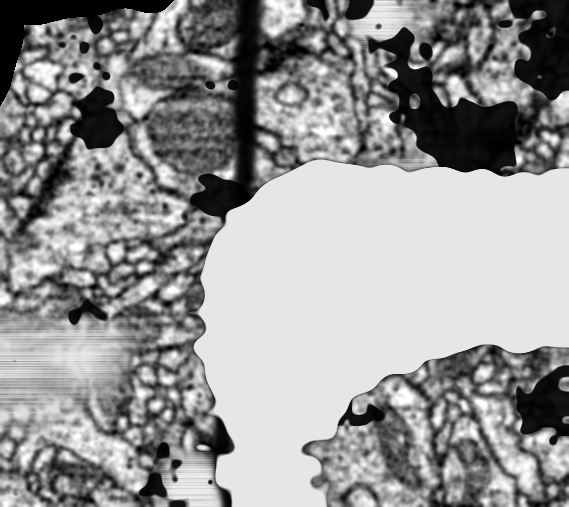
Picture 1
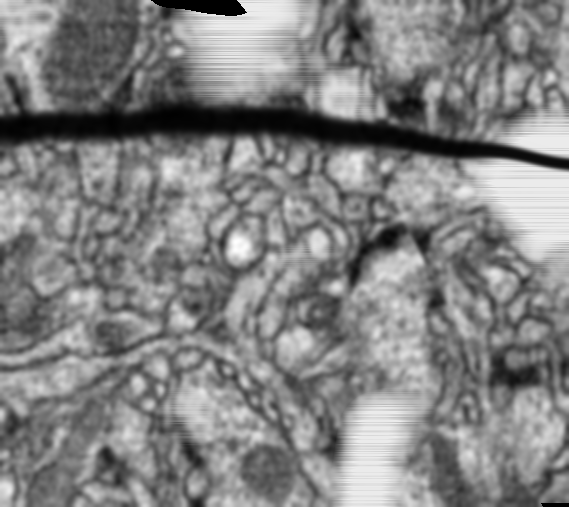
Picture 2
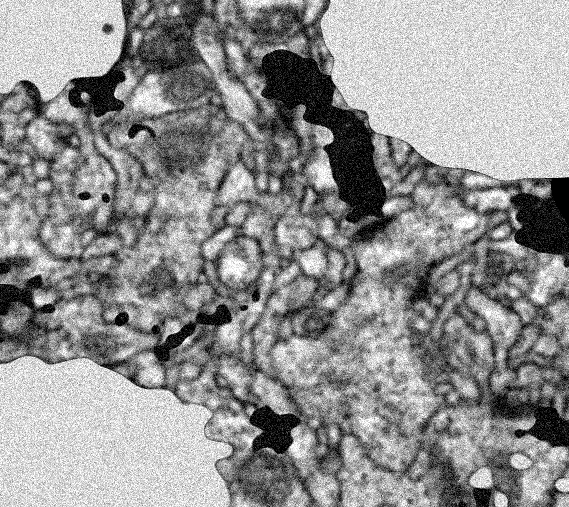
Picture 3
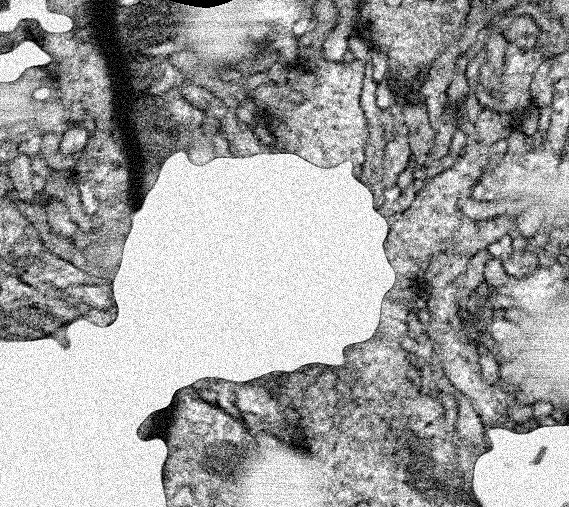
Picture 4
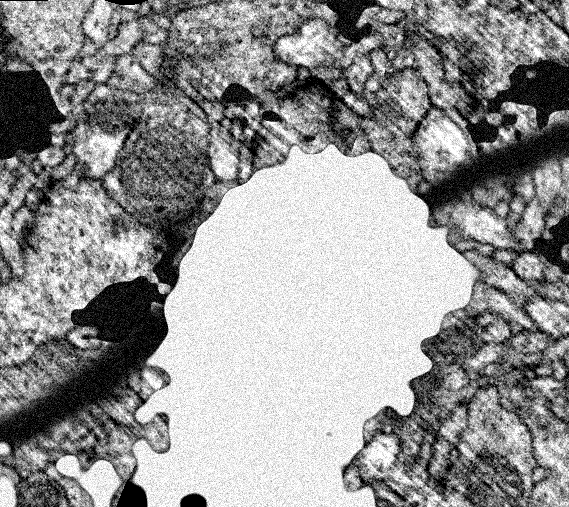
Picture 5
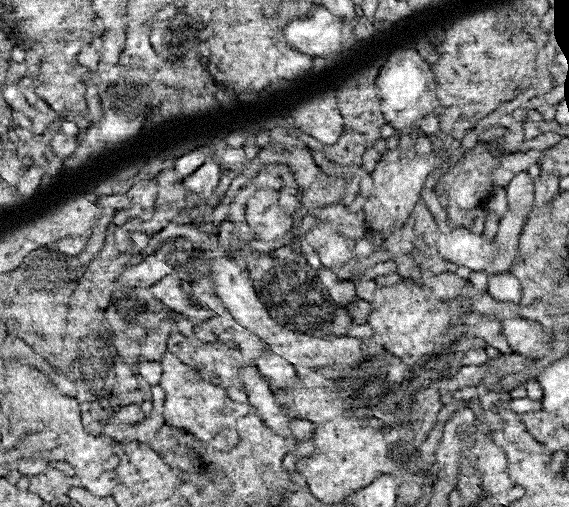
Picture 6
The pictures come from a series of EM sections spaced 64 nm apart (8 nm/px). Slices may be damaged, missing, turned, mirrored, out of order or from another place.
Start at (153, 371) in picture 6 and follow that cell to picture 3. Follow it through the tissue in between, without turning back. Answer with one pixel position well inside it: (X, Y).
(150, 374)

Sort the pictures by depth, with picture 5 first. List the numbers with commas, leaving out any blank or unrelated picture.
5, 6, 1, 4, 2, 3

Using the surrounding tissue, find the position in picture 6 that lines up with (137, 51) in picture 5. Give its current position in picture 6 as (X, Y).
(146, 29)

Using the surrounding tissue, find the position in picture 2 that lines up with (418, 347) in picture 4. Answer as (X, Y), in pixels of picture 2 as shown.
(439, 340)

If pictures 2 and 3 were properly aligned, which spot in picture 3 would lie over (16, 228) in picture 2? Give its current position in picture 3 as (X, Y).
(11, 250)

